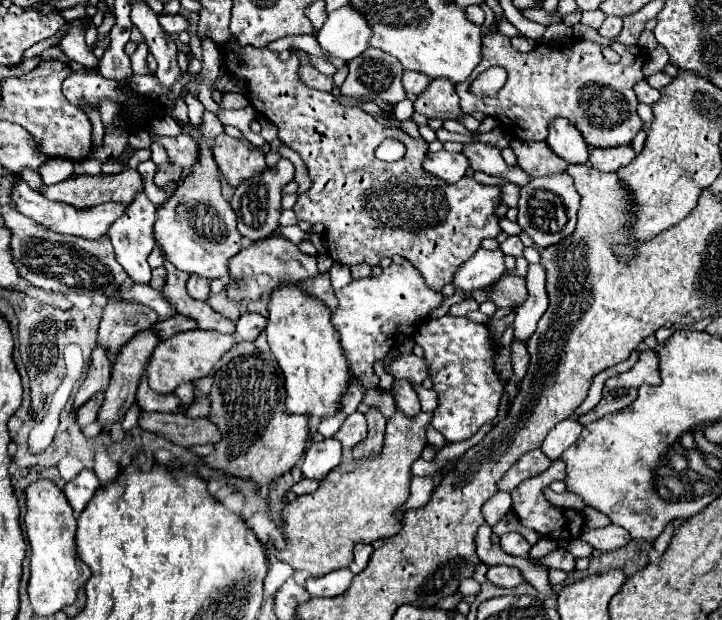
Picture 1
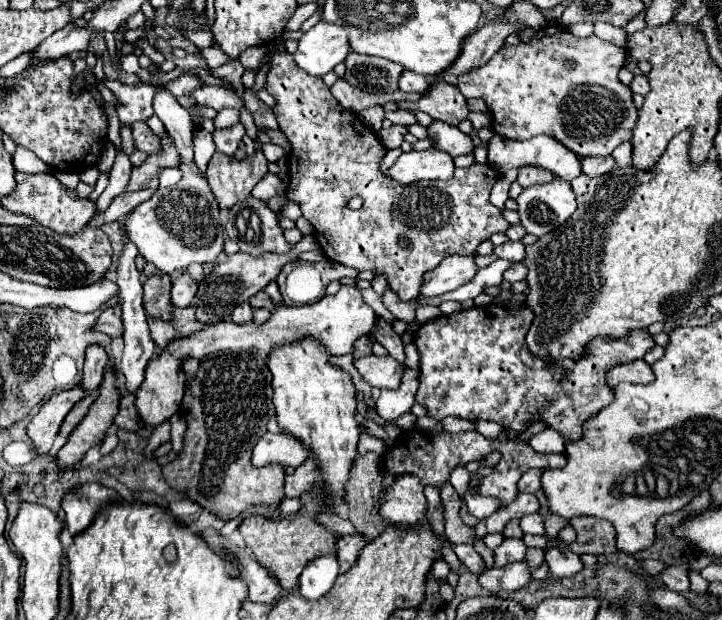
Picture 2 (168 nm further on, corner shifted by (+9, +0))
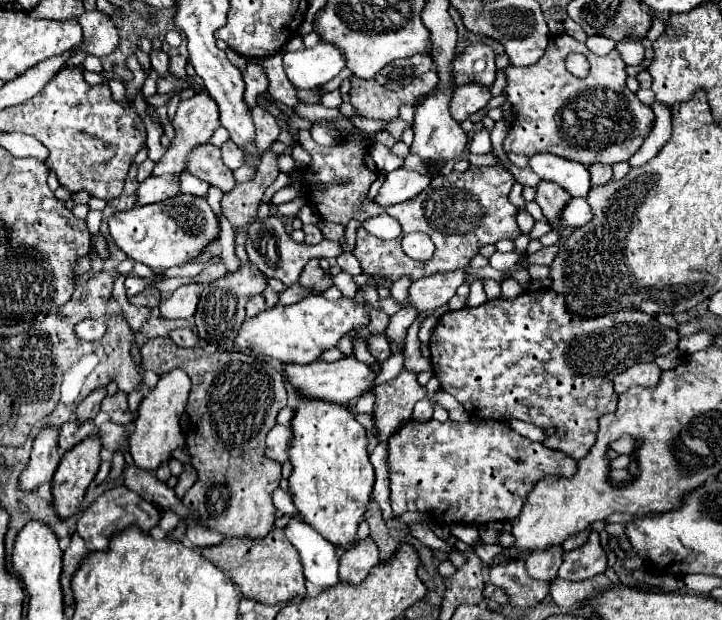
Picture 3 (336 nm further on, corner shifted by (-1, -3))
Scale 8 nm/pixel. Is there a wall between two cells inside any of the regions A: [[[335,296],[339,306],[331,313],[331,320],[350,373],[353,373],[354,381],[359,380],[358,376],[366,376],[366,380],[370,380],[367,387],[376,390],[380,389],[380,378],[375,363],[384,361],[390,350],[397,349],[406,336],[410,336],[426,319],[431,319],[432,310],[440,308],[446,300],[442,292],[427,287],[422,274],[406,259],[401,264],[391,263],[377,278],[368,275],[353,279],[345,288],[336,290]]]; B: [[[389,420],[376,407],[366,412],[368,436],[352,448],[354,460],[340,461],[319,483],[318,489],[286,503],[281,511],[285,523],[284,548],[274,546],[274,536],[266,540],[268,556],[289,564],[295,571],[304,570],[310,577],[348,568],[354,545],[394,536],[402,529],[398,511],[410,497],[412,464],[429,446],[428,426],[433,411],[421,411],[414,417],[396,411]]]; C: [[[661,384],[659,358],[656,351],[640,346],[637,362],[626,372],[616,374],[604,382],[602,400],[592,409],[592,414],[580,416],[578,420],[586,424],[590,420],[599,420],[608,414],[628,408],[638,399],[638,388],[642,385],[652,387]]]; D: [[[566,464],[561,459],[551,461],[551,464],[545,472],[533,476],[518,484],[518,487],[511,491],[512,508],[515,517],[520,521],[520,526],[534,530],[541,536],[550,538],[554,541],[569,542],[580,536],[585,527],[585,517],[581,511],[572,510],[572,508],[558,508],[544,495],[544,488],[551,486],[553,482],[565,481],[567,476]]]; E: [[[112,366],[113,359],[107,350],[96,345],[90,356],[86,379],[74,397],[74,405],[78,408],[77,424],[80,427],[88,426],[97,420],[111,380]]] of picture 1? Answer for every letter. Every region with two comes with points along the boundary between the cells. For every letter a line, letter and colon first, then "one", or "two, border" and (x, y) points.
A: one
B: two, border (387, 420), (381, 449), (370, 458), (354, 459)
C: one
D: one
E: two, border (104, 391), (94, 393), (78, 408)

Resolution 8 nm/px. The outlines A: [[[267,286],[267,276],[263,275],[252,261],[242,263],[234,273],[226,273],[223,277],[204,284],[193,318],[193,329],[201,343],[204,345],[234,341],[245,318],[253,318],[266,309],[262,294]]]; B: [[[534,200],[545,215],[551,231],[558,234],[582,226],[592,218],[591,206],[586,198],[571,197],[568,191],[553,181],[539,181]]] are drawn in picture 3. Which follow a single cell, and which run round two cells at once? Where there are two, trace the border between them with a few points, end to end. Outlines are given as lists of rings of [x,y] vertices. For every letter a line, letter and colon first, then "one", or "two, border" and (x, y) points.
A: two, border (261, 295), (257, 294), (245, 305), (246, 317)
B: two, border (572, 197), (562, 206), (556, 219), (548, 221)

